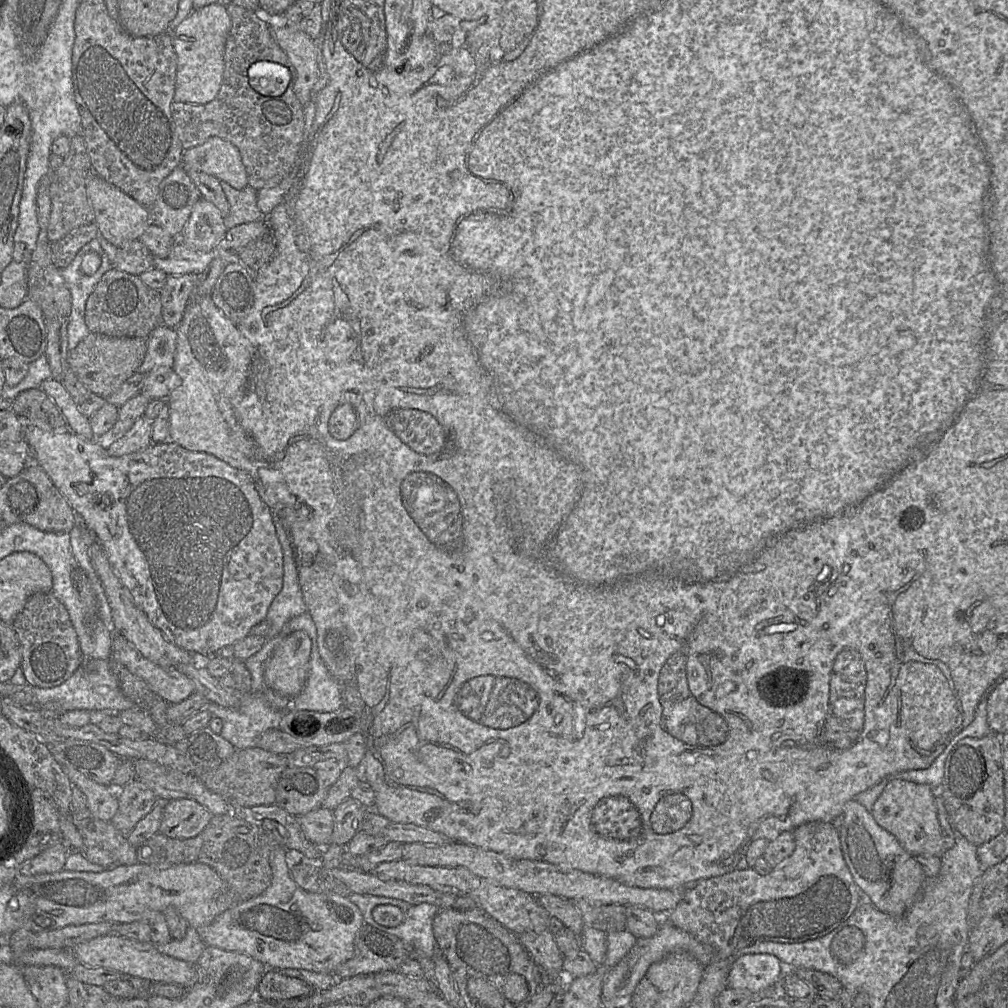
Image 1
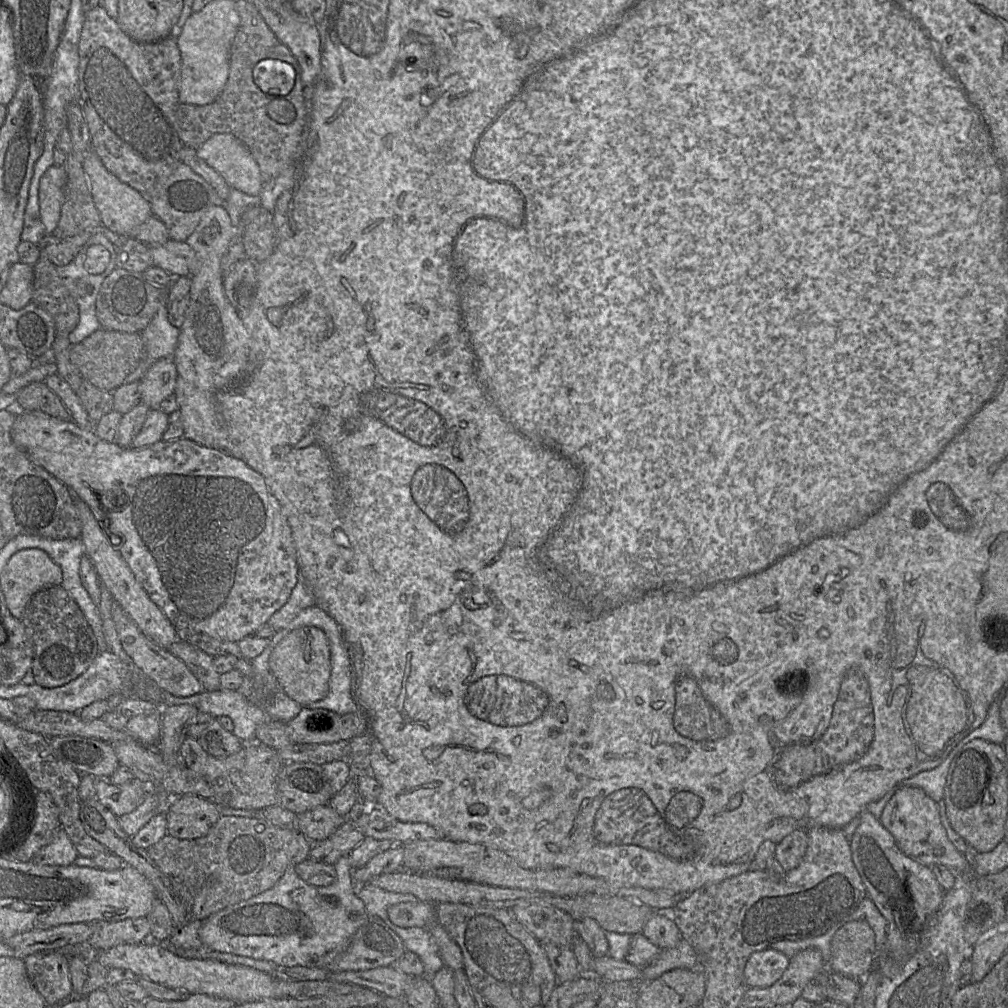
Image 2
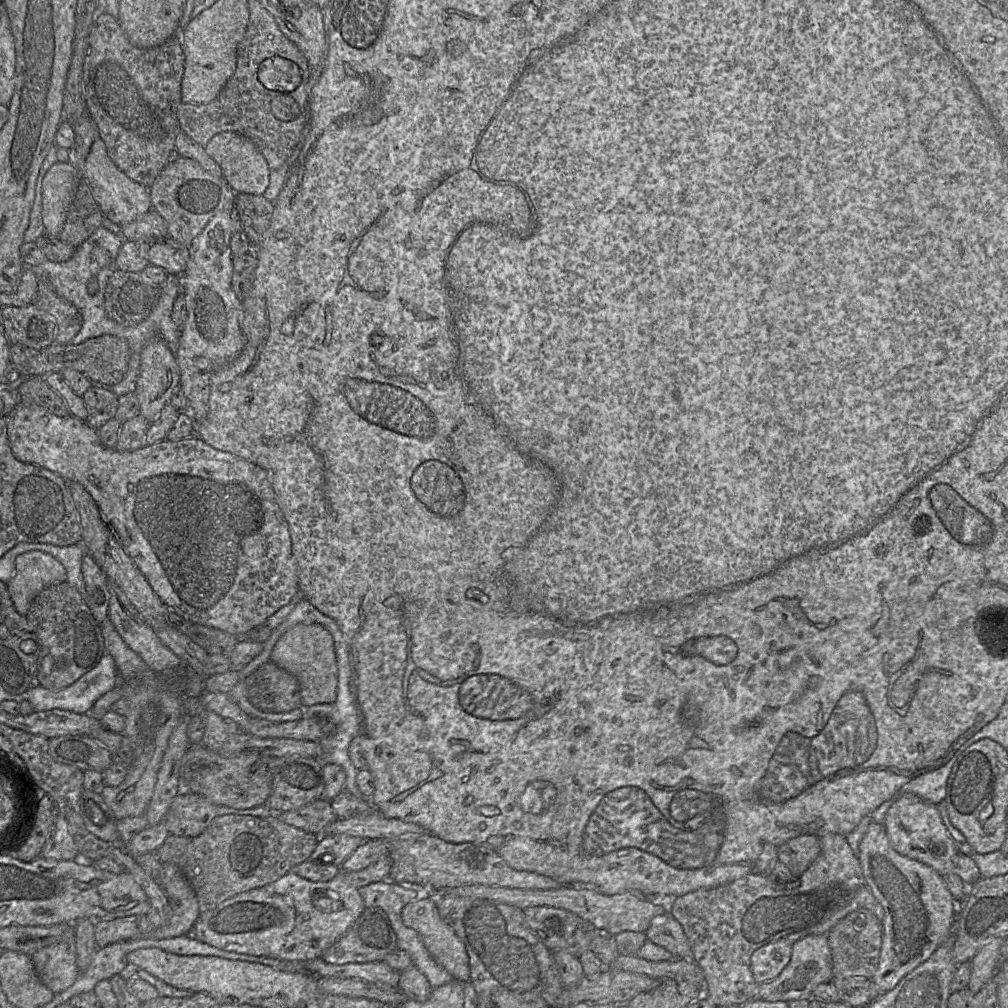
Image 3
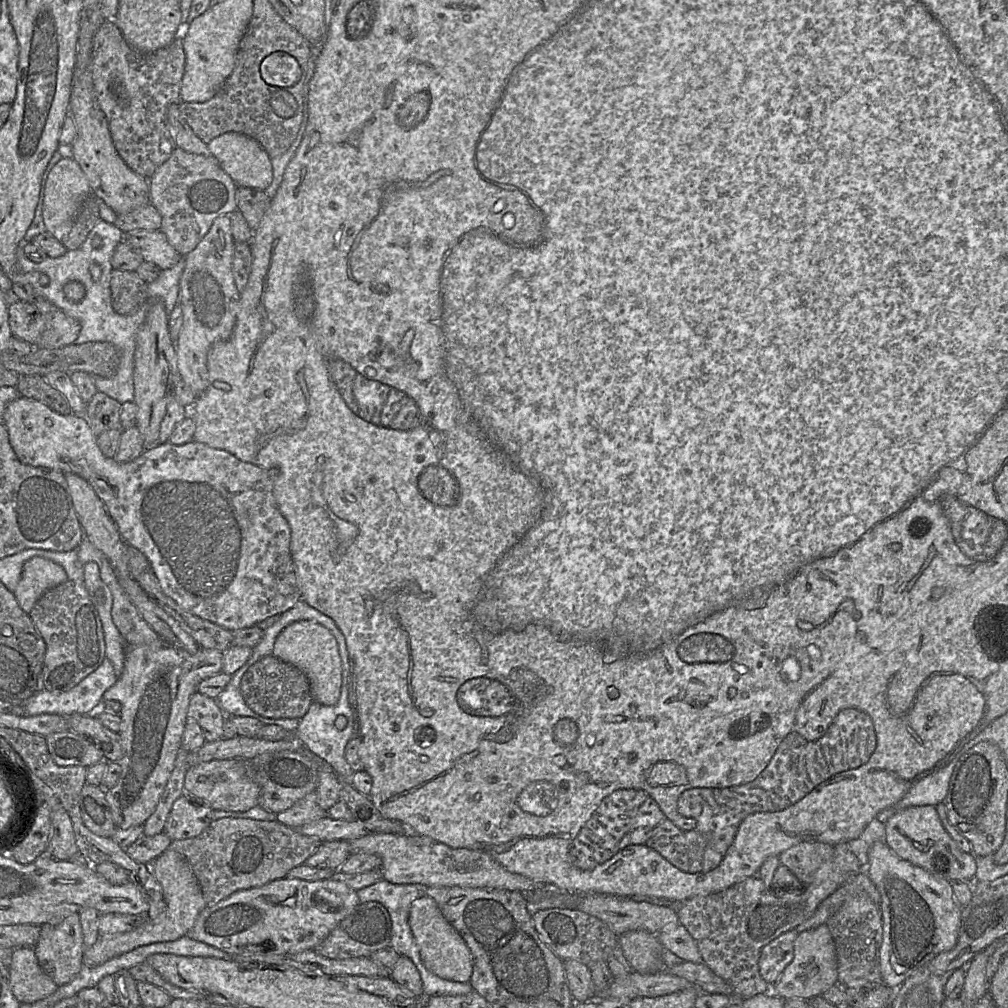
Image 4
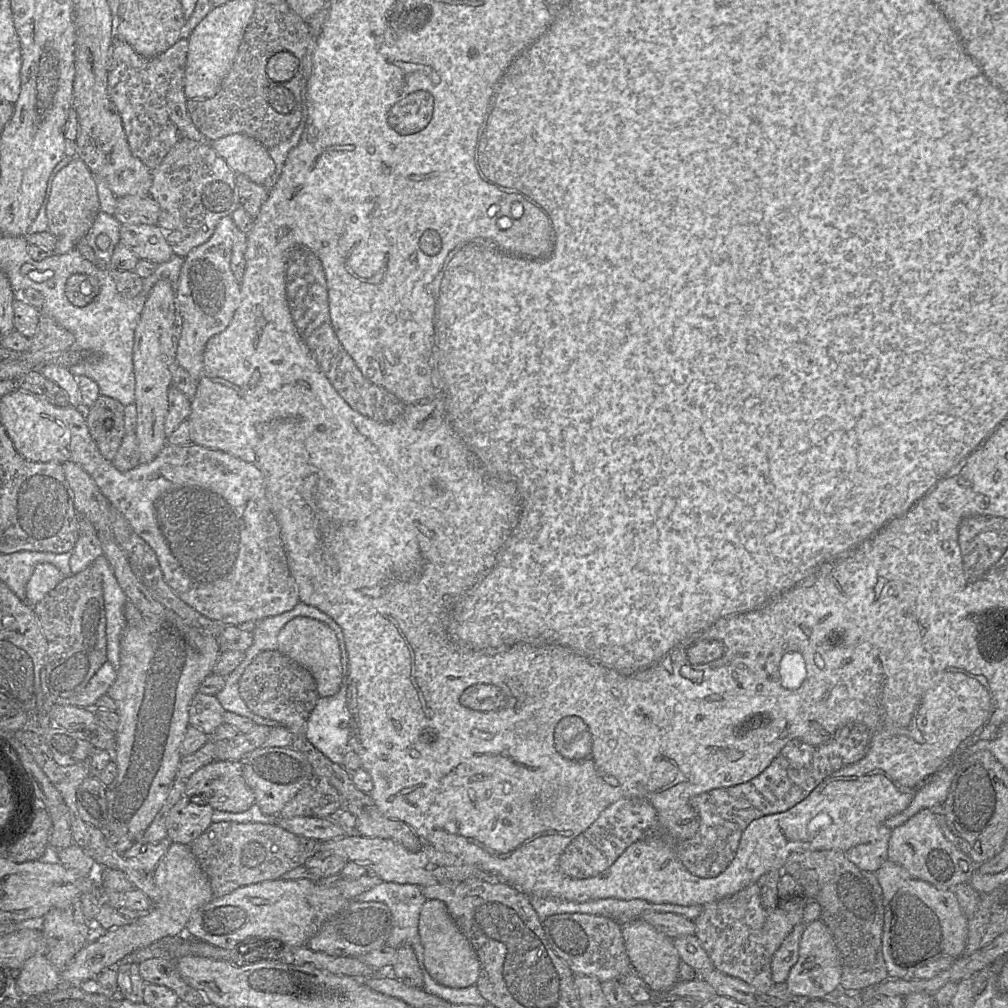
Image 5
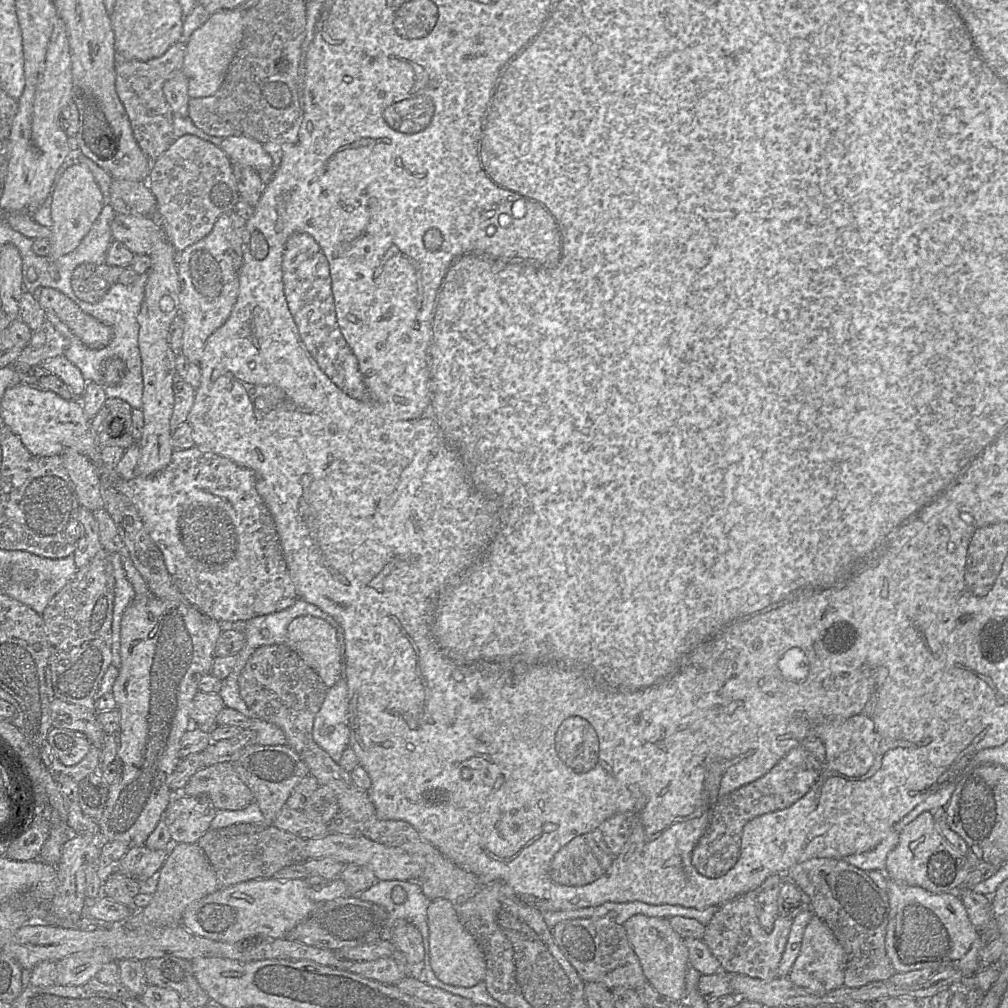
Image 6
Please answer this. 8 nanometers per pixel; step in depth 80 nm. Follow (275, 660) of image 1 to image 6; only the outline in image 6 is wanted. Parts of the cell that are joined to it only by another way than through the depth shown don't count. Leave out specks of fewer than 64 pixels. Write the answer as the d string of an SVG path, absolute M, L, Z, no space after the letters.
M300 616L287 629L287 643L322 679L327 688L343 675L344 658L336 631L323 619Z

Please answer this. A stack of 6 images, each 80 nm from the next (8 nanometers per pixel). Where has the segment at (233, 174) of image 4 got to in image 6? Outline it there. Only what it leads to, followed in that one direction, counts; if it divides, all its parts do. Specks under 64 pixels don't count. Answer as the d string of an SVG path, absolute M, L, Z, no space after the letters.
M228 136L223 139L220 148L232 163L247 165L257 172L270 168L273 163L263 144L249 137Z

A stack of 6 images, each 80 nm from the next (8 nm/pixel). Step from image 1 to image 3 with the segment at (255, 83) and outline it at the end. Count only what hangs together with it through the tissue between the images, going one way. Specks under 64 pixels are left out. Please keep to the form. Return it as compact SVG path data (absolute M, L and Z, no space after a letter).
M272 56L260 64L258 79L268 90L291 92L301 82L301 70L291 60L281 56Z

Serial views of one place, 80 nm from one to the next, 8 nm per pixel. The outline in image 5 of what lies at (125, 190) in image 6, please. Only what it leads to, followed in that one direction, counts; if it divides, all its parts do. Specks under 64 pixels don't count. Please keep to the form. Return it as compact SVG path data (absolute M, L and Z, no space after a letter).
M149 194L128 195L117 198L114 216L121 225L157 225L159 205Z

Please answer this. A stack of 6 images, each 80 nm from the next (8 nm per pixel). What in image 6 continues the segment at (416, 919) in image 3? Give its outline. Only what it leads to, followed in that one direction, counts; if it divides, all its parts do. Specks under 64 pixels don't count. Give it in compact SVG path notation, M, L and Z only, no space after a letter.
M444 898L431 901L427 909L430 965L437 978L452 986L472 987L484 980L485 955L475 938L460 922L452 903Z

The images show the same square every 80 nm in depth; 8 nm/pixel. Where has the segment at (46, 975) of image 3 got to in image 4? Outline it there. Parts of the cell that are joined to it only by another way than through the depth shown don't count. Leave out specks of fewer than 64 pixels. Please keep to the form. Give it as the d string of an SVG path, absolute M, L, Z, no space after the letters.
M79 912L57 925L41 925L34 951L39 965L58 987L72 981L83 965L84 943Z

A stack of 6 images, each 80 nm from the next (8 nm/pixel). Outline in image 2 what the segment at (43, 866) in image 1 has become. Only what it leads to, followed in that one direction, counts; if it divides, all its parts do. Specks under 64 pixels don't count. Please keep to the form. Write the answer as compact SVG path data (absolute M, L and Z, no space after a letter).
M60 828L52 840L32 858L37 865L68 866L78 857L78 852L66 832Z

